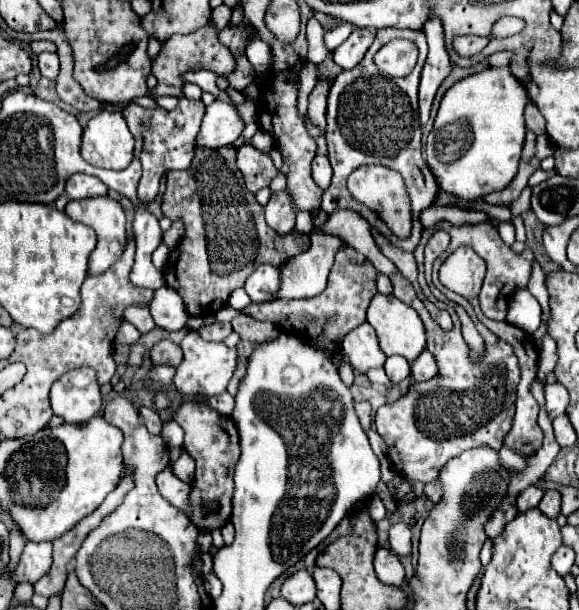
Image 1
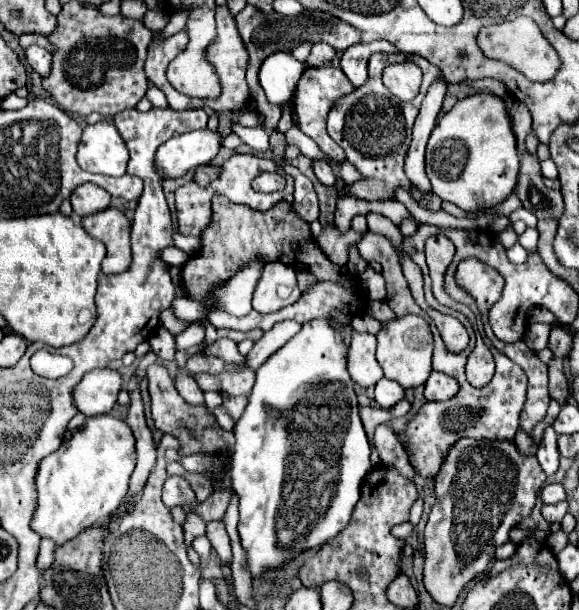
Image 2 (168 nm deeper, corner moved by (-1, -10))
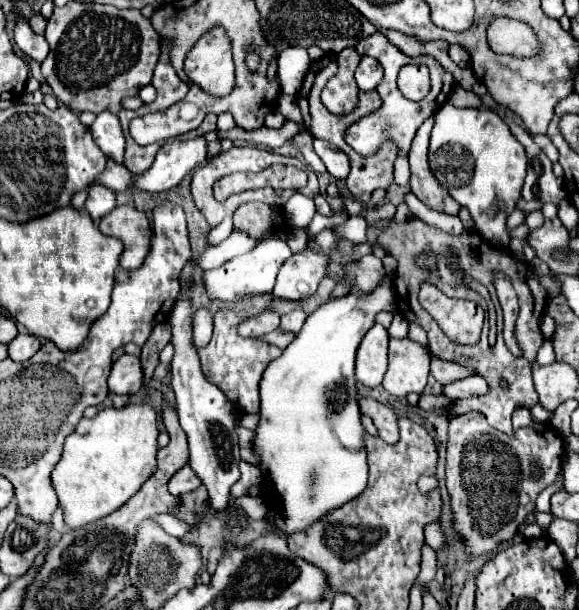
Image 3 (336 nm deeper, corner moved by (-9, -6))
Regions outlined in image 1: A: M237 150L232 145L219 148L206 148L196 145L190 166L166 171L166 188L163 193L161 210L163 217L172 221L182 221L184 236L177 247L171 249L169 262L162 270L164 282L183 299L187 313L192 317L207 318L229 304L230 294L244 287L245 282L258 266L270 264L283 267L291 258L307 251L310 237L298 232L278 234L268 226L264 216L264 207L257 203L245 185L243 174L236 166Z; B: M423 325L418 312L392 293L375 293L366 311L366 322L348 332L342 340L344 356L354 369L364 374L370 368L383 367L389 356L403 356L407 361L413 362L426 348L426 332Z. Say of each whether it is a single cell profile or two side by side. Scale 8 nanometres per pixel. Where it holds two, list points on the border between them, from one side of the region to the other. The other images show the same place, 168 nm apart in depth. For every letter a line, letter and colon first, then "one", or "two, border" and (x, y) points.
A: one
B: two, border (366, 322), (373, 328), (379, 347), (388, 356)

